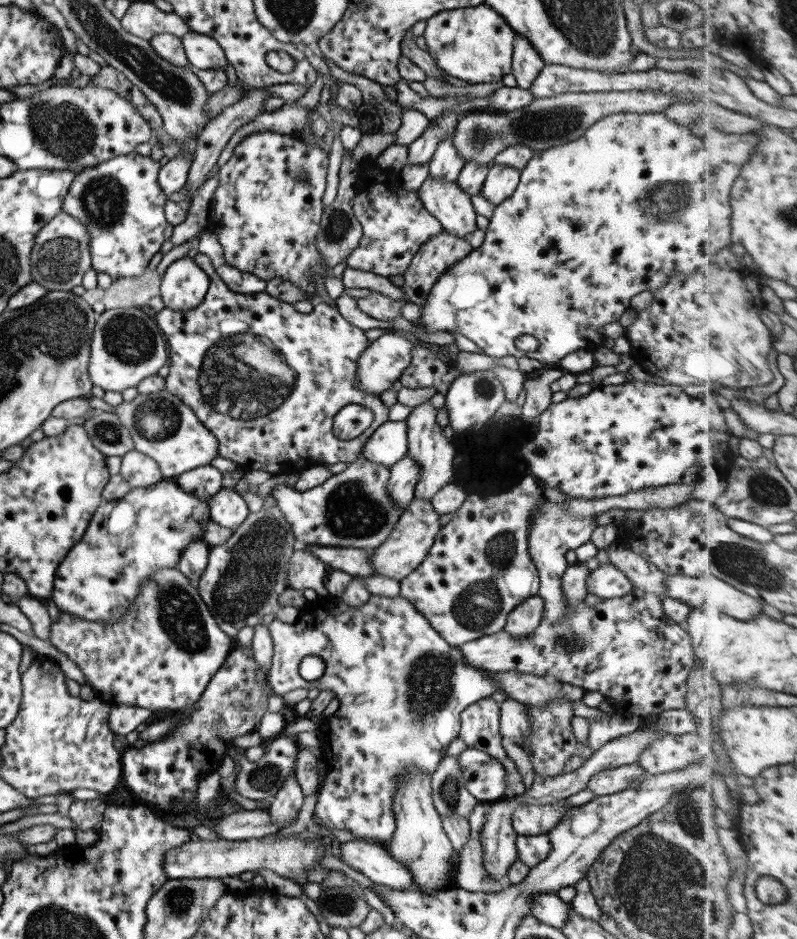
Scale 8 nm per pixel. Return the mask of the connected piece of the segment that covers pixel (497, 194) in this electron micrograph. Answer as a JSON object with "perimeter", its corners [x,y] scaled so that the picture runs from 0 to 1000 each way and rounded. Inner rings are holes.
{"perimeter":[[[616,175],[604,208],[620,219],[625,219],[645,207],[652,192],[654,182],[634,175]]]}

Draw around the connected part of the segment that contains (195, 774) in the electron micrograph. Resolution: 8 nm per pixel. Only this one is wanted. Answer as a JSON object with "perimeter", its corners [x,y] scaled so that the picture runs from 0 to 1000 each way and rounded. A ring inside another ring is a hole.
{"perimeter":[[[296,689],[286,695],[281,707],[275,715],[263,723],[261,732],[256,735],[253,743],[242,751],[242,758],[233,763],[228,761],[217,775],[217,784],[201,787],[193,791],[186,790],[179,796],[159,796],[153,800],[153,827],[164,842],[174,847],[177,852],[197,858],[199,863],[207,863],[221,867],[226,863],[233,863],[243,856],[248,834],[260,823],[270,822],[276,810],[291,801],[294,786],[299,783],[320,780],[329,769],[331,758],[338,756],[336,745],[341,741],[340,734],[335,728],[335,721],[330,727],[324,724],[327,716],[325,707],[317,700],[316,689]]]}

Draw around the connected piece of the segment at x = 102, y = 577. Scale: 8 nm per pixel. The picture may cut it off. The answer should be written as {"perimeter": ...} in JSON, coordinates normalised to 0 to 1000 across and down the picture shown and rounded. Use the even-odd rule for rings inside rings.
{"perimeter":[[[203,510],[182,519],[166,521],[148,532],[130,534],[115,548],[100,577],[97,577],[85,588],[85,592],[75,599],[63,637],[75,652],[85,652],[85,655],[95,659],[143,666],[166,649],[176,623],[181,623],[183,617],[193,612],[193,608],[221,605],[232,584],[245,575],[255,575],[257,560],[262,554],[262,531],[231,524],[218,510]]]}

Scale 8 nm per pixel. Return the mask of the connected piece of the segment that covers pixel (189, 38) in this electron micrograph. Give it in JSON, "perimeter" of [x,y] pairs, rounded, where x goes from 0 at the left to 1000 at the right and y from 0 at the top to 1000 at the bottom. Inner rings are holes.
{"perimeter":[[[237,32],[227,42],[236,66],[243,75],[284,76],[287,64],[282,53],[266,39]]]}

